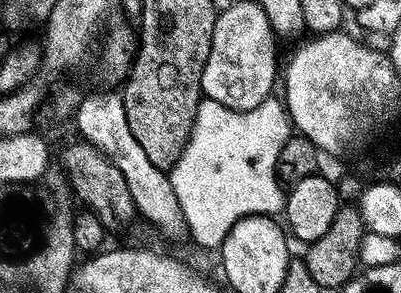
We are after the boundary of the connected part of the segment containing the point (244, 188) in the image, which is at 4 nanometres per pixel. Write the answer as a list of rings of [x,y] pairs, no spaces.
[[[278,97],[267,98],[252,110],[230,110],[225,104],[217,104],[217,100],[208,98],[200,101],[185,152],[169,171],[177,204],[181,204],[181,212],[187,221],[190,241],[207,250],[218,251],[237,220],[251,218],[254,214],[275,216],[282,211],[285,190],[275,173],[275,165],[281,148],[285,148],[292,136],[293,123],[286,105]]]

